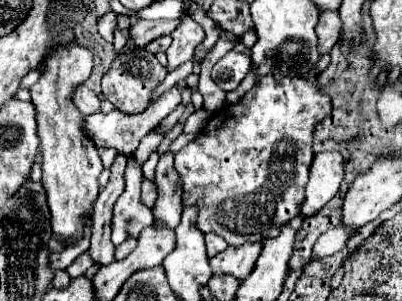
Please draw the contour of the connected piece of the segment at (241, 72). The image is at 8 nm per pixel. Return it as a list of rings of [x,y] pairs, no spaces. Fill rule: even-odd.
[[[228,51],[214,67],[212,67],[212,79],[218,87],[224,91],[232,91],[240,85],[240,81],[246,77],[250,69],[250,57],[242,53]]]

